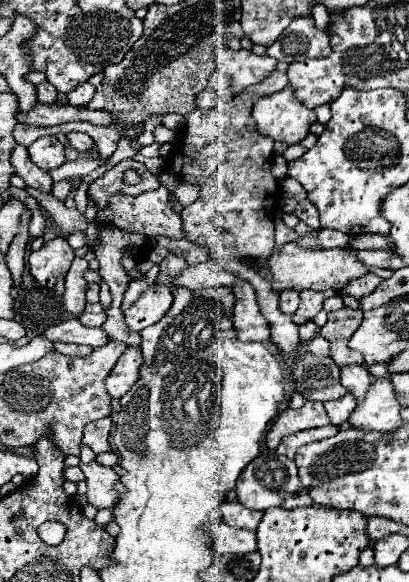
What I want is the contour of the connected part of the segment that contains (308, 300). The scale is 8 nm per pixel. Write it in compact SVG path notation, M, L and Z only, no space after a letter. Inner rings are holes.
M304 290L300 292L300 306L298 306L298 314L306 316L306 318L314 318L320 310L322 310L322 302L328 296L334 296L334 290L324 290L324 292L316 292L316 290Z

